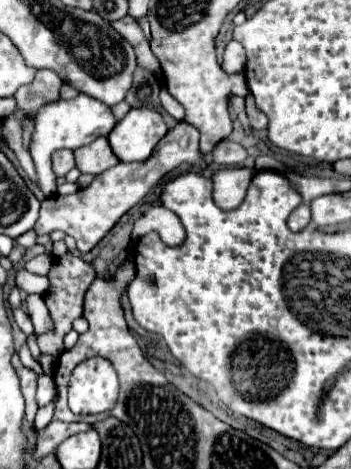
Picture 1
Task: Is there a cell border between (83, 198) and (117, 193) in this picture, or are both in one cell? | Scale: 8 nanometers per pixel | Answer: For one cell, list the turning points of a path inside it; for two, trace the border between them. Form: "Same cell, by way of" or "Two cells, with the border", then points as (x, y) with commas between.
Same cell, by way of (101, 198)

